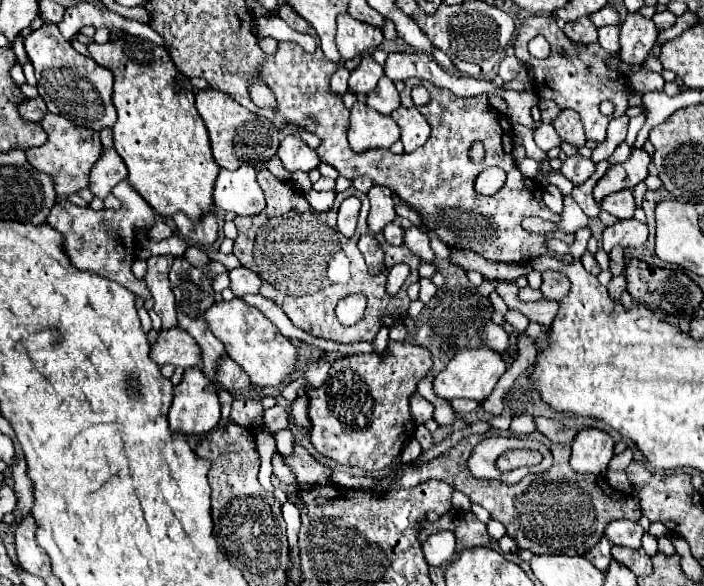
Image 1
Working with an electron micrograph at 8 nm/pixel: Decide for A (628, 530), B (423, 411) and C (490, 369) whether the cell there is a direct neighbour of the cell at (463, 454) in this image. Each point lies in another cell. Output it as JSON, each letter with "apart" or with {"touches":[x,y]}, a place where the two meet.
{"A":{"touches":[617,520]},"B":"apart","C":"apart"}

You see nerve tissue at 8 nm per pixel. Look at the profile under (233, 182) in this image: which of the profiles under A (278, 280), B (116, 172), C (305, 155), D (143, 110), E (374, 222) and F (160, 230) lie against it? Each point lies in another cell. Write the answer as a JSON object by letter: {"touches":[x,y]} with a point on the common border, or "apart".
{"A":{"touches":[263,195]},"B":"apart","C":"apart","D":{"touches":[213,189]},"E":"apart","F":"apart"}

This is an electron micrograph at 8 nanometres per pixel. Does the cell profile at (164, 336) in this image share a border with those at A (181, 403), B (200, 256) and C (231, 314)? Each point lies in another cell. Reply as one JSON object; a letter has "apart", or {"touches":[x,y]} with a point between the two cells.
{"A":{"touches":[192,366]},"B":"apart","C":"apart"}

